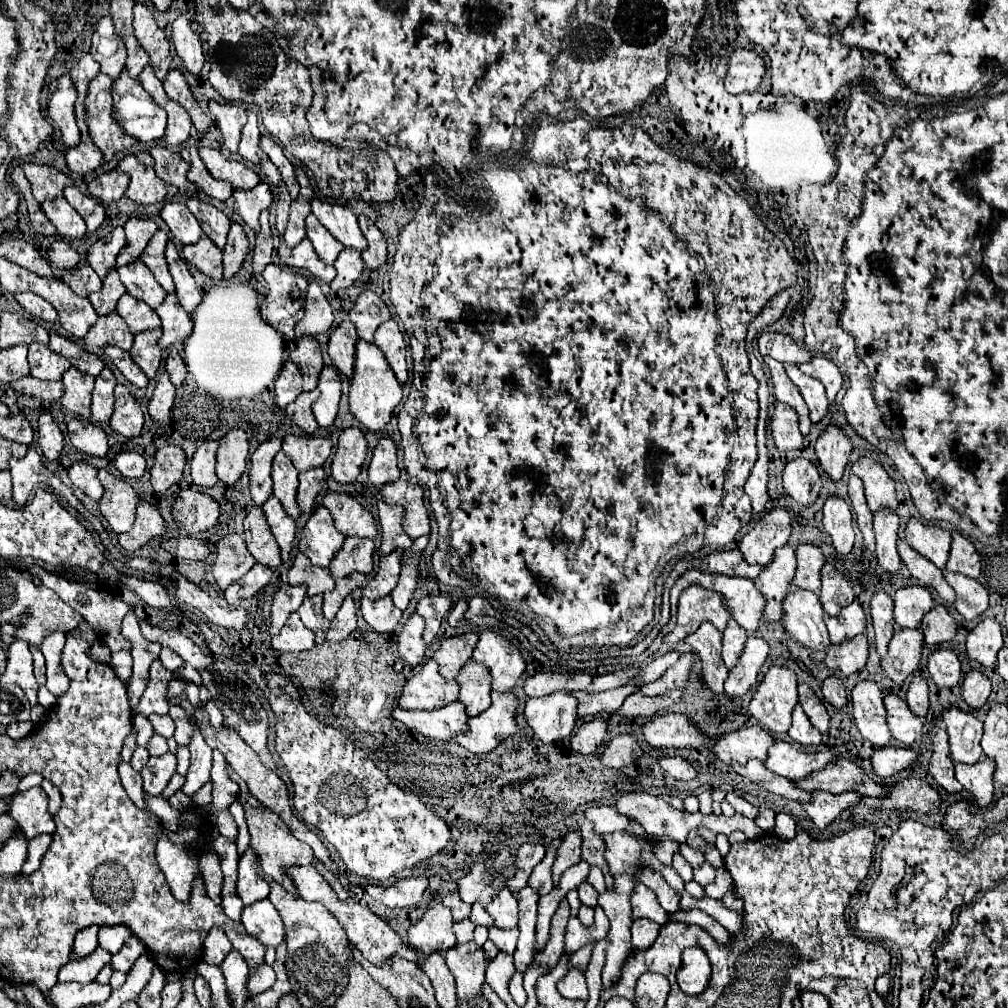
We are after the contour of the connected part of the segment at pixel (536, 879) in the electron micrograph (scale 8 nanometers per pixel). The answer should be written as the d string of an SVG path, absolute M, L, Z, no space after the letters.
M548 849L546 857L534 867L530 879L528 879L528 885L534 887L536 891L540 891L540 895L544 893L550 893L552 889L552 863L556 859L556 849Z

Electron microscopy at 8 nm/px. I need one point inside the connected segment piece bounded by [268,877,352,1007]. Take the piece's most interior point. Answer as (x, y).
(318, 950)

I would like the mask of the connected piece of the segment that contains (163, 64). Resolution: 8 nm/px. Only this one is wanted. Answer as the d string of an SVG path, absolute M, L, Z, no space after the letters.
M138 1L134 7L134 31L136 31L140 45L146 47L146 51L150 55L150 65L154 67L156 77L164 81L166 71L170 69L170 63L172 63L170 41L168 41L164 29L158 27L158 23L154 21L146 3L142 3L142 1Z

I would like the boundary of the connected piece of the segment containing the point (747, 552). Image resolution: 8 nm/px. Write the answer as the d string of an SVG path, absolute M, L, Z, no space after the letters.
M774 507L764 513L754 529L750 529L742 541L740 551L748 563L768 565L774 557L774 549L782 547L790 537L790 515L782 507Z

